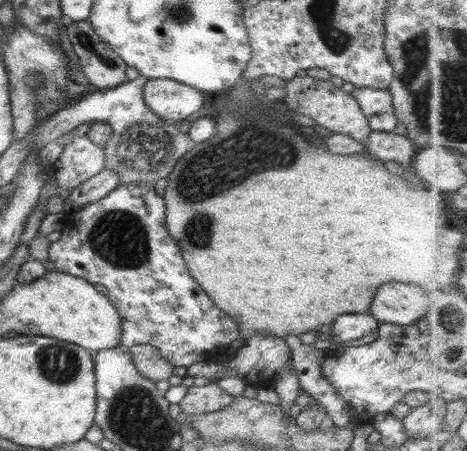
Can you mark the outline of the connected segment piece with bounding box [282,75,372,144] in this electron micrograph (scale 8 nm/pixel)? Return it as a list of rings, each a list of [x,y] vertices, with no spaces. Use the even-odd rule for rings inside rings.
[[[308,75],[293,77],[282,85],[285,91],[283,102],[285,102],[289,110],[311,118],[315,125],[319,124],[319,126],[335,134],[347,135],[353,140],[365,144],[368,134],[372,130],[368,127],[357,101],[350,93],[335,87],[329,80],[312,78]]]

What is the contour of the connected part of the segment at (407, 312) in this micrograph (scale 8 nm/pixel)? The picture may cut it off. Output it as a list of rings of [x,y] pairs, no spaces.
[[[389,282],[377,288],[369,315],[378,323],[409,326],[425,313],[425,294],[419,285]]]

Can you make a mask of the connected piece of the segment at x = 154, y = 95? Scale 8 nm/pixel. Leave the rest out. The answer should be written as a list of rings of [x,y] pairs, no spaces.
[[[149,79],[143,85],[143,100],[153,114],[173,125],[207,106],[201,91],[169,79]]]

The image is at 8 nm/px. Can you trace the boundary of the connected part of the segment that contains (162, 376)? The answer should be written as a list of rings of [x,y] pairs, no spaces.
[[[135,345],[129,347],[127,352],[136,372],[153,383],[168,380],[174,372],[174,366],[169,364],[154,346]]]

